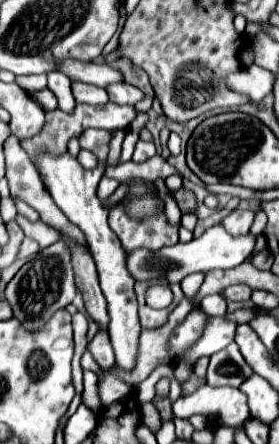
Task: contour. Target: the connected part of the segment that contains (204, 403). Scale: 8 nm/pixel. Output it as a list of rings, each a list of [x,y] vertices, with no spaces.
[[[210,385],[200,387],[196,395],[190,395],[184,399],[180,397],[172,405],[172,411],[180,419],[200,413],[204,417],[218,417],[222,423],[228,423],[228,425],[240,425],[250,417],[244,393],[240,389],[232,389],[232,387],[214,389]]]

